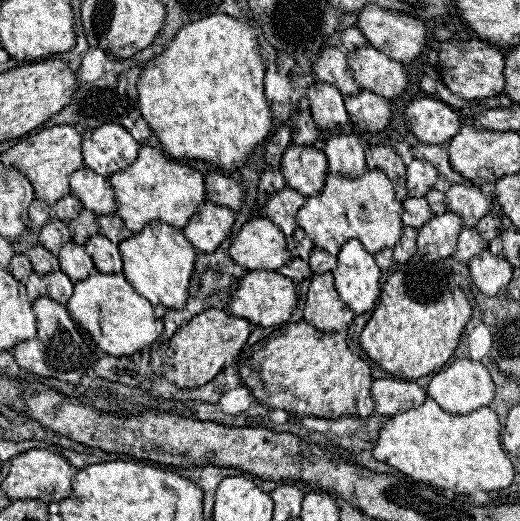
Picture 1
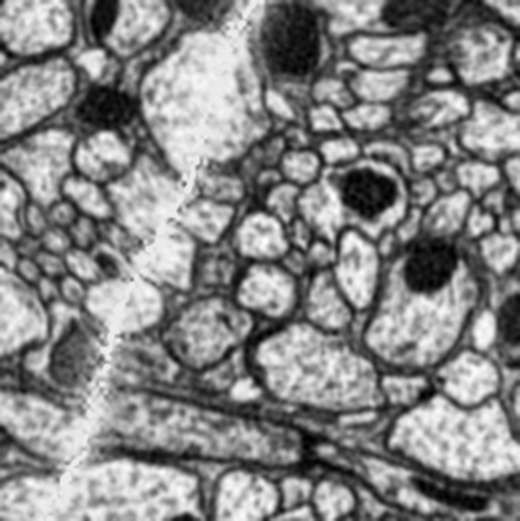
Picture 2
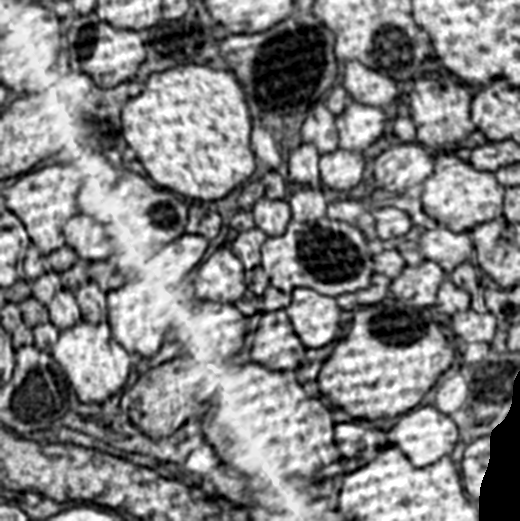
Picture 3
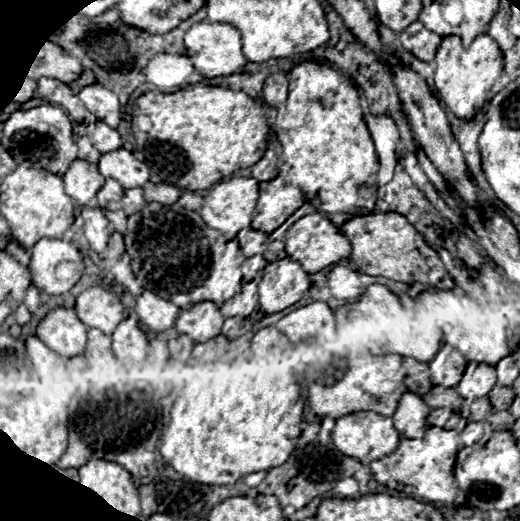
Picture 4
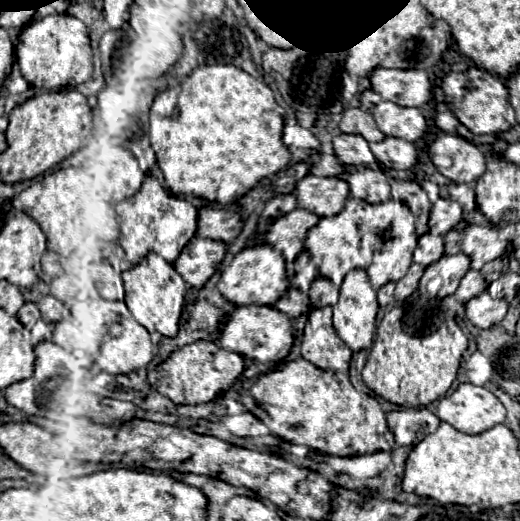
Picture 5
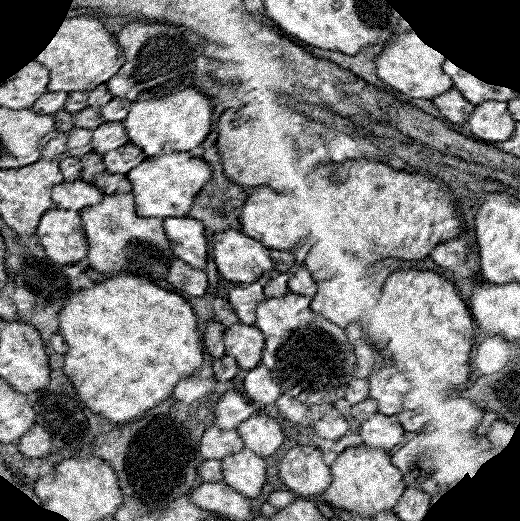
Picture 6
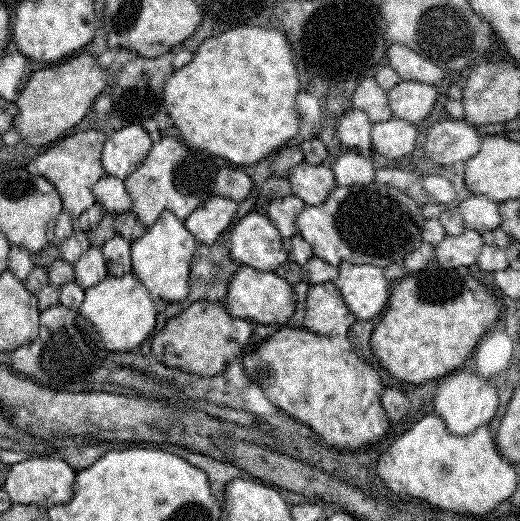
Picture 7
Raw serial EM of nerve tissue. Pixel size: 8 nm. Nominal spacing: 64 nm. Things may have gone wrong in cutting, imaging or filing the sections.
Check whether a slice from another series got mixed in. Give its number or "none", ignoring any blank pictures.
none

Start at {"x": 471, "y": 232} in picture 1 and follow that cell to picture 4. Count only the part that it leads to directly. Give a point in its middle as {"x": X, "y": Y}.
{"x": 105, "y": 137}

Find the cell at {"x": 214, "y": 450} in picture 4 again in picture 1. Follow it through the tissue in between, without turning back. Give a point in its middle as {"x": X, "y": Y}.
{"x": 206, "y": 93}

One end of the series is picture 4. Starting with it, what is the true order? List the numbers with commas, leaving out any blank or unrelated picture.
4, 7, 6, 3, 2, 5, 1

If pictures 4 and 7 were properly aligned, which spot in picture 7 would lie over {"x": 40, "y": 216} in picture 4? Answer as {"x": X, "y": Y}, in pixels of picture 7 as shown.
{"x": 494, "y": 164}

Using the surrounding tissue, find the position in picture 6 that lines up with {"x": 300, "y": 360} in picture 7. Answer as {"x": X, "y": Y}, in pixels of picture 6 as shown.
{"x": 351, "y": 214}

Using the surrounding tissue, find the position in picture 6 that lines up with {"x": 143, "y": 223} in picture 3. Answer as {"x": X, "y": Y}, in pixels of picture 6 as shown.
{"x": 131, "y": 237}

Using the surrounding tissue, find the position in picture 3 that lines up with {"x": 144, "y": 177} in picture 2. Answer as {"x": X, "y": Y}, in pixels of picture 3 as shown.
{"x": 128, "y": 194}

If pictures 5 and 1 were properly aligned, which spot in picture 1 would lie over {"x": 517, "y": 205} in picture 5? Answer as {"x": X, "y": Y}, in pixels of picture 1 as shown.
{"x": 493, "y": 164}

